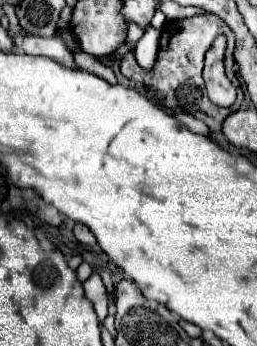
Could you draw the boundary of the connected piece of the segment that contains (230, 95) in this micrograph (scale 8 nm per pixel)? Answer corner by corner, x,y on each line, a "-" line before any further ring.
218,36
210,50
206,52
206,66
204,66
204,82
208,96
218,106
232,106
236,100
236,88
228,80
224,72
224,50
226,38

